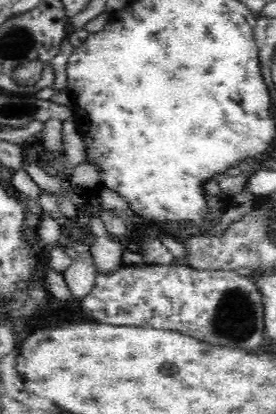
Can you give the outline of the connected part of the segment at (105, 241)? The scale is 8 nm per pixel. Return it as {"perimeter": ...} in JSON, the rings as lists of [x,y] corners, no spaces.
{"perimeter":[[[98,209],[94,210],[94,216],[90,220],[89,229],[97,237],[97,241],[90,246],[92,261],[95,262],[97,270],[100,272],[114,272],[118,268],[118,244],[115,237],[106,229],[103,221],[99,217]]]}

